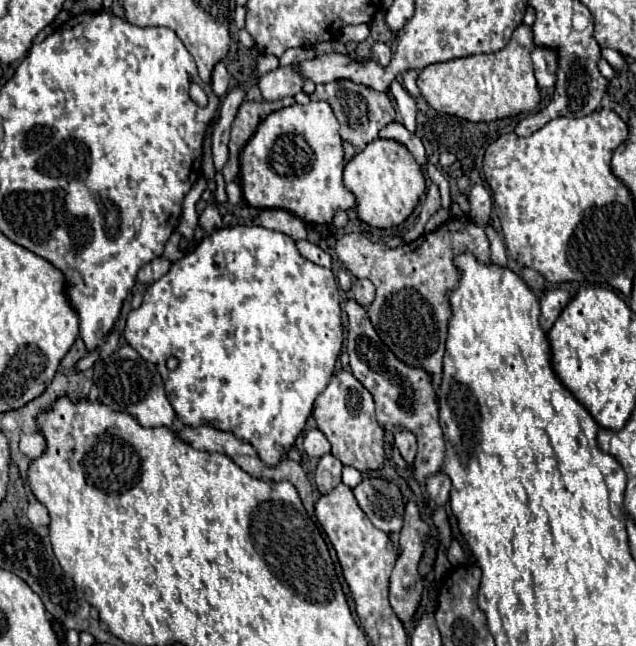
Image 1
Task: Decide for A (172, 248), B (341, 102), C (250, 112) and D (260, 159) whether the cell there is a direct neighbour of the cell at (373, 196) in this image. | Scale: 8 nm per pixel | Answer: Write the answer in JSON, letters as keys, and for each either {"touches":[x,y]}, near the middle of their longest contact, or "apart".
{"A":"apart","B":{"touches":[367,145]},"C":"apart","D":{"touches":[346,186]}}

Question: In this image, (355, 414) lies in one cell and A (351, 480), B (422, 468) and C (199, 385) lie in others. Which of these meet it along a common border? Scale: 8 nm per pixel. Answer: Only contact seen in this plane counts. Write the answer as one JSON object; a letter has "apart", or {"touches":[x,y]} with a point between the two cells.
{"A":{"touches":[353,467]},"B":{"touches":[374,409]},"C":{"touches":[320,392]}}

